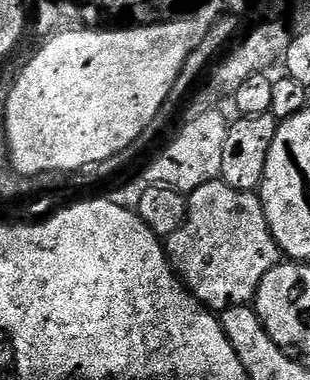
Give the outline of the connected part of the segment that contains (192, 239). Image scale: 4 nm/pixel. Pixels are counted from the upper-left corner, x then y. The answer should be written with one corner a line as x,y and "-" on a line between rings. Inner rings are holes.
221,179
190,193
185,221
165,239
165,248
179,280
212,311
251,305
264,288
270,269
281,261
281,250
265,219
262,201
254,192
234,189

